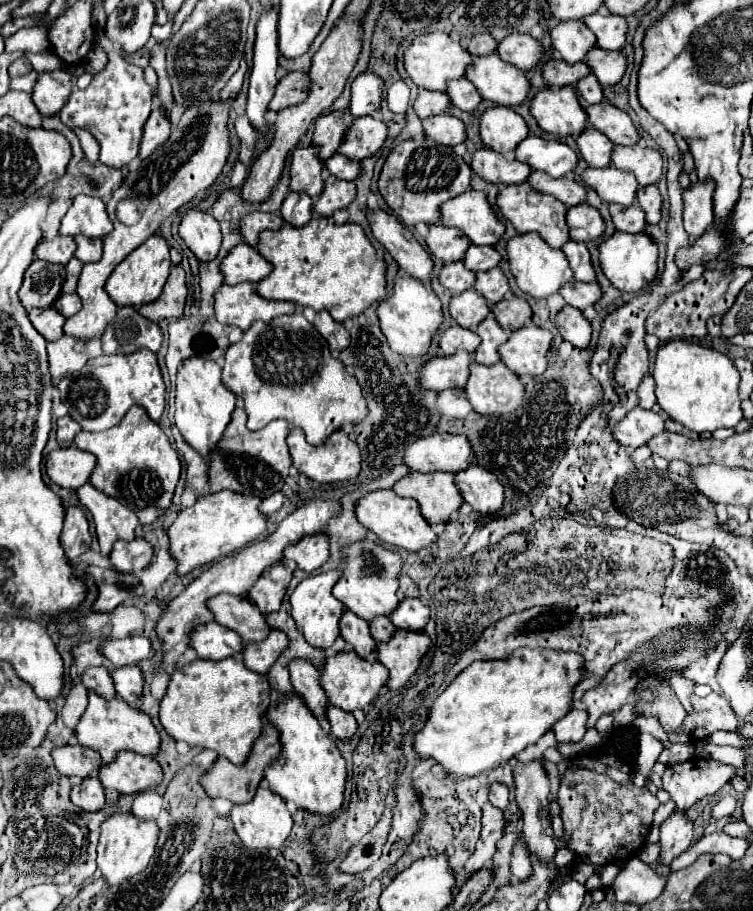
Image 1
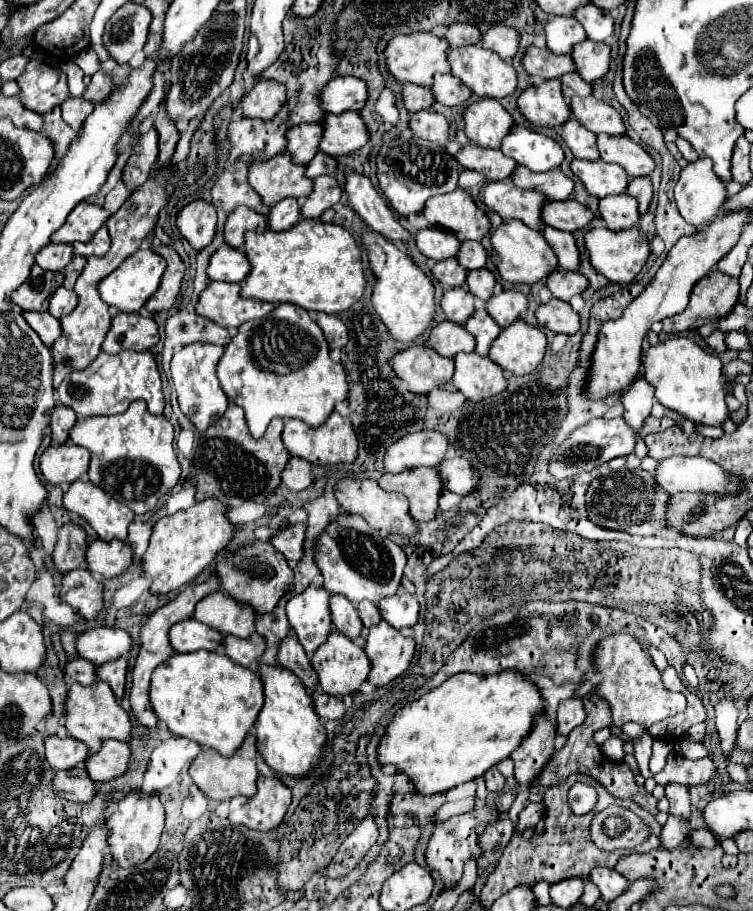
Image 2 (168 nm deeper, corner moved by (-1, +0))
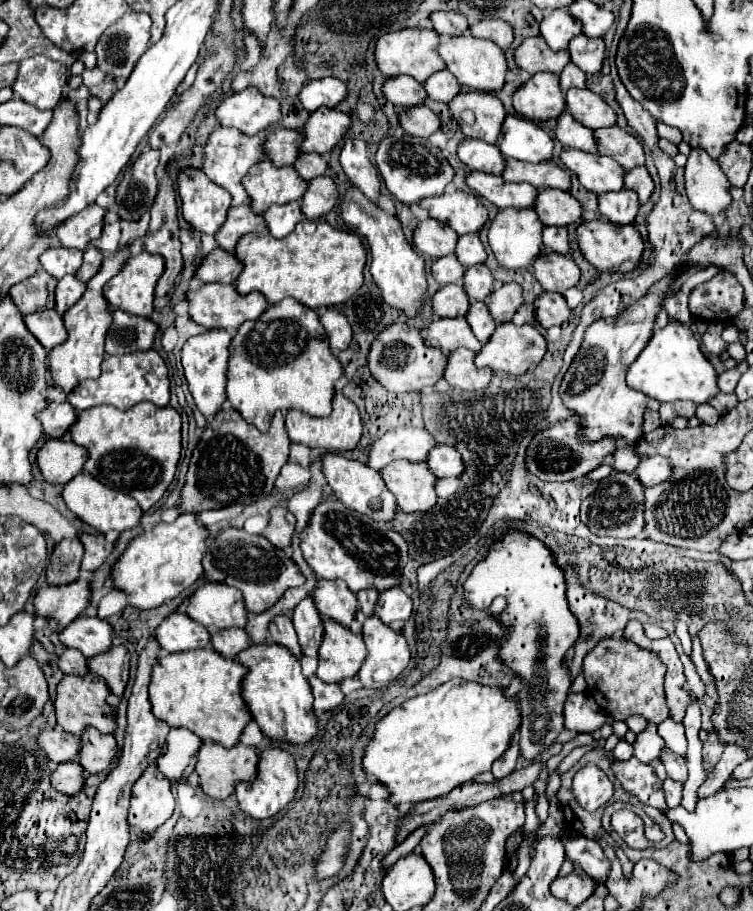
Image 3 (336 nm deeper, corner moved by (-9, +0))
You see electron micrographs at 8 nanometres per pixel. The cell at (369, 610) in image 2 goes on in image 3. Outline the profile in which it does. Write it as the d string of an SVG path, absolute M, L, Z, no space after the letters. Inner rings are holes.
M368 589L368 591L360 591L358 593L358 603L360 603L360 611L364 613L364 617L372 617L374 615L376 601L378 601L376 589Z

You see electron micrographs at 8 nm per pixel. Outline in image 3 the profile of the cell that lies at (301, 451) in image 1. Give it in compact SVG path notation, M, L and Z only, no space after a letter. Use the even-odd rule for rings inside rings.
M336 393L334 395L334 409L328 417L316 419L316 417L302 413L302 411L288 411L286 431L288 431L292 443L302 443L310 449L320 447L320 449L326 449L326 451L332 451L332 453L334 451L352 451L352 449L356 449L356 445L360 441L362 421L360 421L358 407L352 401L348 401L342 393Z

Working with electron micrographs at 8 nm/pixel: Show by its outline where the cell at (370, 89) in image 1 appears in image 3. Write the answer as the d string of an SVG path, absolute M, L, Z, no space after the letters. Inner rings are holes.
M326 77L326 79L316 79L310 81L302 91L300 91L300 103L304 105L306 111L316 111L318 107L336 107L340 101L348 97L348 87L344 81L336 77Z

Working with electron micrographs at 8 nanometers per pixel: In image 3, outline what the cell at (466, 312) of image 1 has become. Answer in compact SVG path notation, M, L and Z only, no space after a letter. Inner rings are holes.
M462 283L444 285L432 299L432 309L438 317L464 317L470 307L470 299Z

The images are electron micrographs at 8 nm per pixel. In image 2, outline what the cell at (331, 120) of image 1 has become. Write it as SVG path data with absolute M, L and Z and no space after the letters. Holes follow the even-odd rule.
M302 123L288 129L286 151L292 155L294 163L306 165L314 157L314 153L318 153L320 131L320 123Z

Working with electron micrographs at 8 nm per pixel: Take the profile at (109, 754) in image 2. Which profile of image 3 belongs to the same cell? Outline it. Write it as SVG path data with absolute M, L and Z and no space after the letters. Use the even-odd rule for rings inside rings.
M88 727L82 733L82 749L78 763L84 767L88 775L106 771L116 755L118 755L118 747L114 735L104 735L94 727Z

